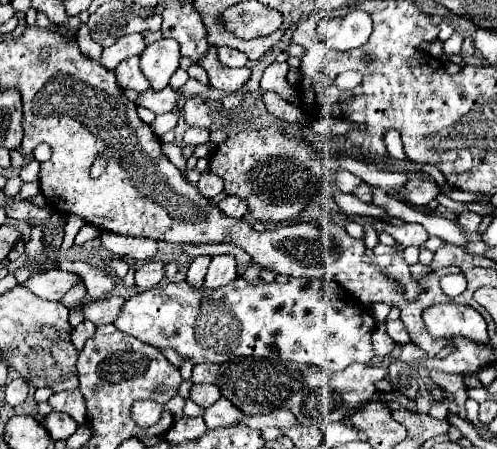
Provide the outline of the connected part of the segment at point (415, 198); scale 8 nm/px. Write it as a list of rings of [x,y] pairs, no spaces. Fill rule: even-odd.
[[[413,179],[406,182],[406,198],[402,202],[410,206],[426,206],[440,194],[440,188],[426,179]]]

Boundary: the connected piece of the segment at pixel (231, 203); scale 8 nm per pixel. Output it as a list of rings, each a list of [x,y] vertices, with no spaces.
[[[226,196],[218,208],[228,216],[228,218],[242,218],[246,214],[246,202],[236,198],[236,196]]]

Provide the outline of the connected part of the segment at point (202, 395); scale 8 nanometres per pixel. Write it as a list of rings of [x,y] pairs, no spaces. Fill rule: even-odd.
[[[192,384],[188,398],[192,402],[196,402],[198,406],[208,408],[210,404],[214,404],[220,398],[220,390],[214,384]]]

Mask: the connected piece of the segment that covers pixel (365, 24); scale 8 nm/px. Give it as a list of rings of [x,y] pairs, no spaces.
[[[352,10],[342,18],[320,20],[318,36],[336,50],[352,50],[360,48],[370,38],[372,22],[370,16],[362,10]]]

